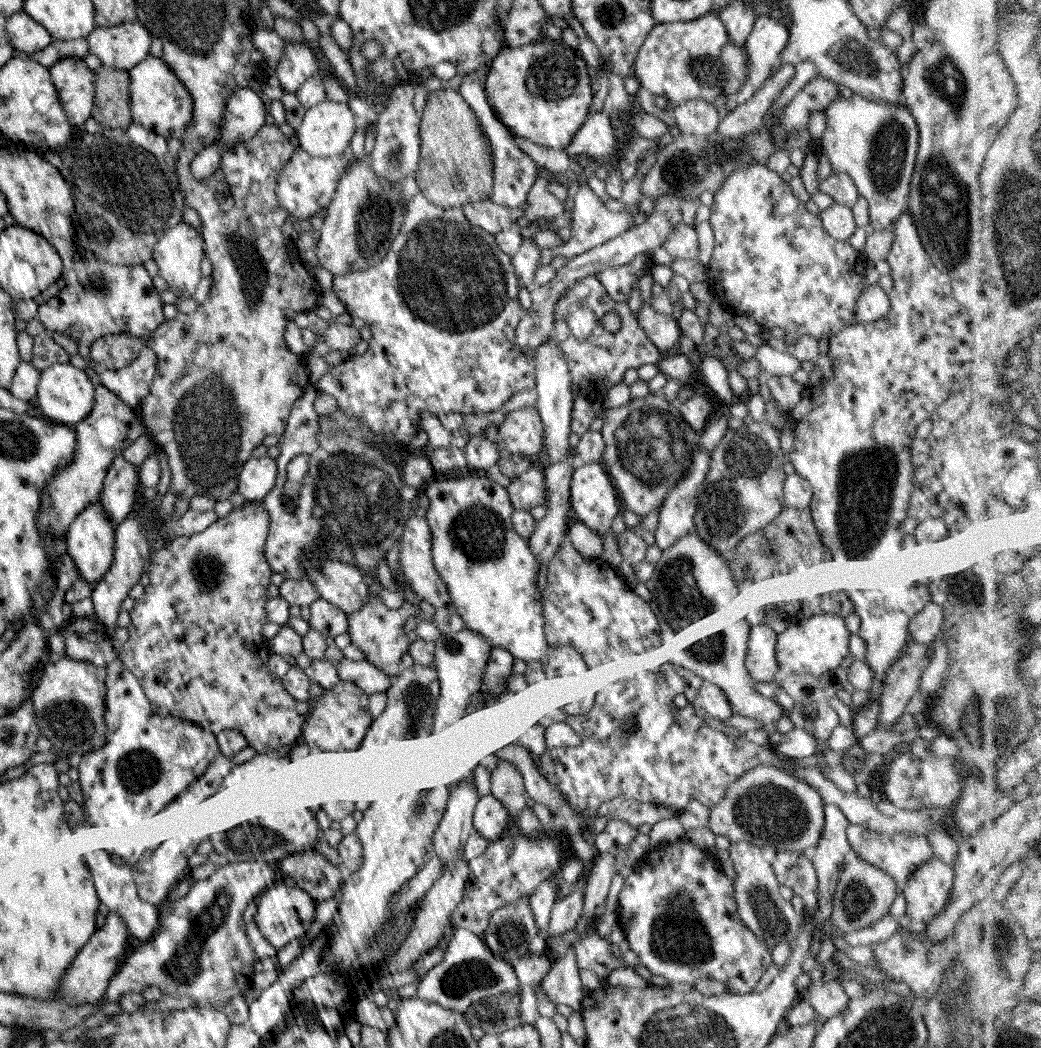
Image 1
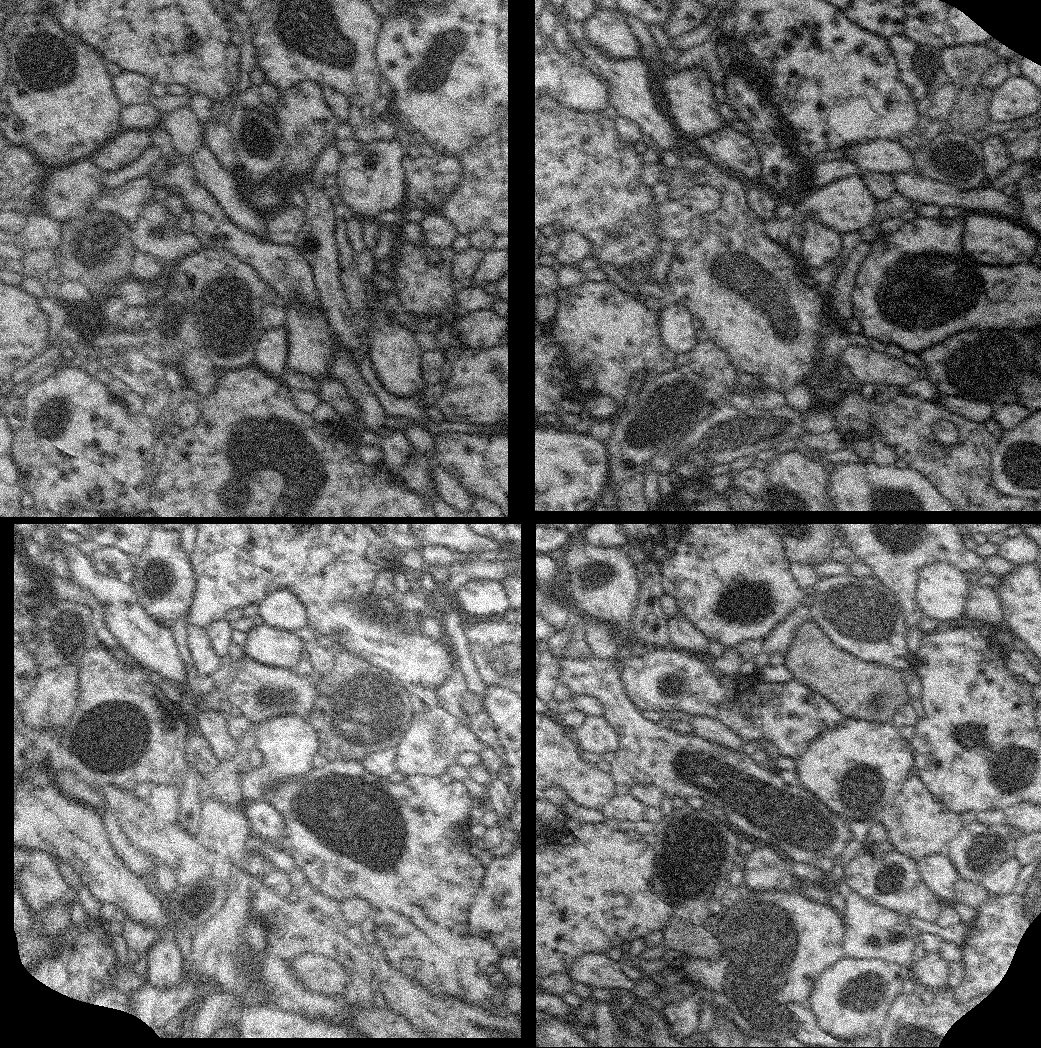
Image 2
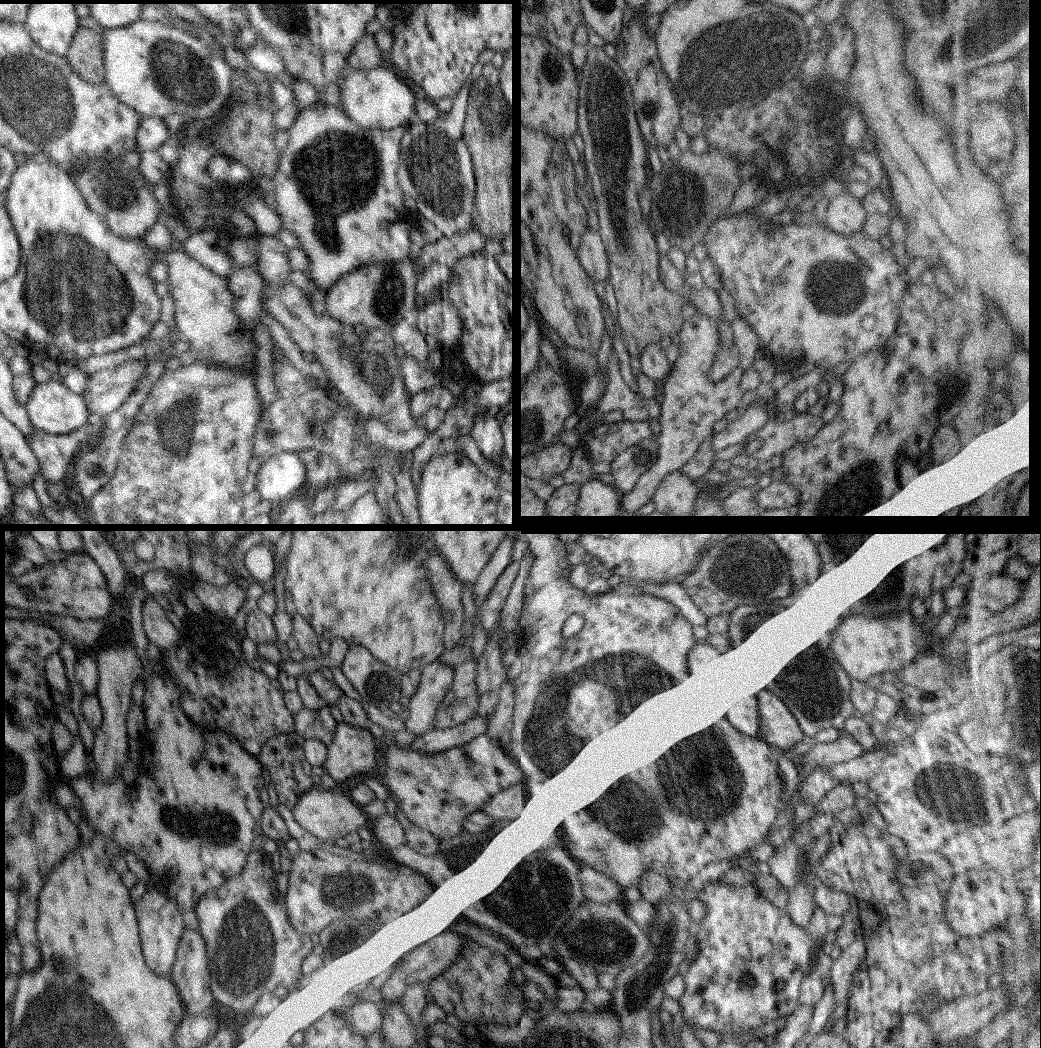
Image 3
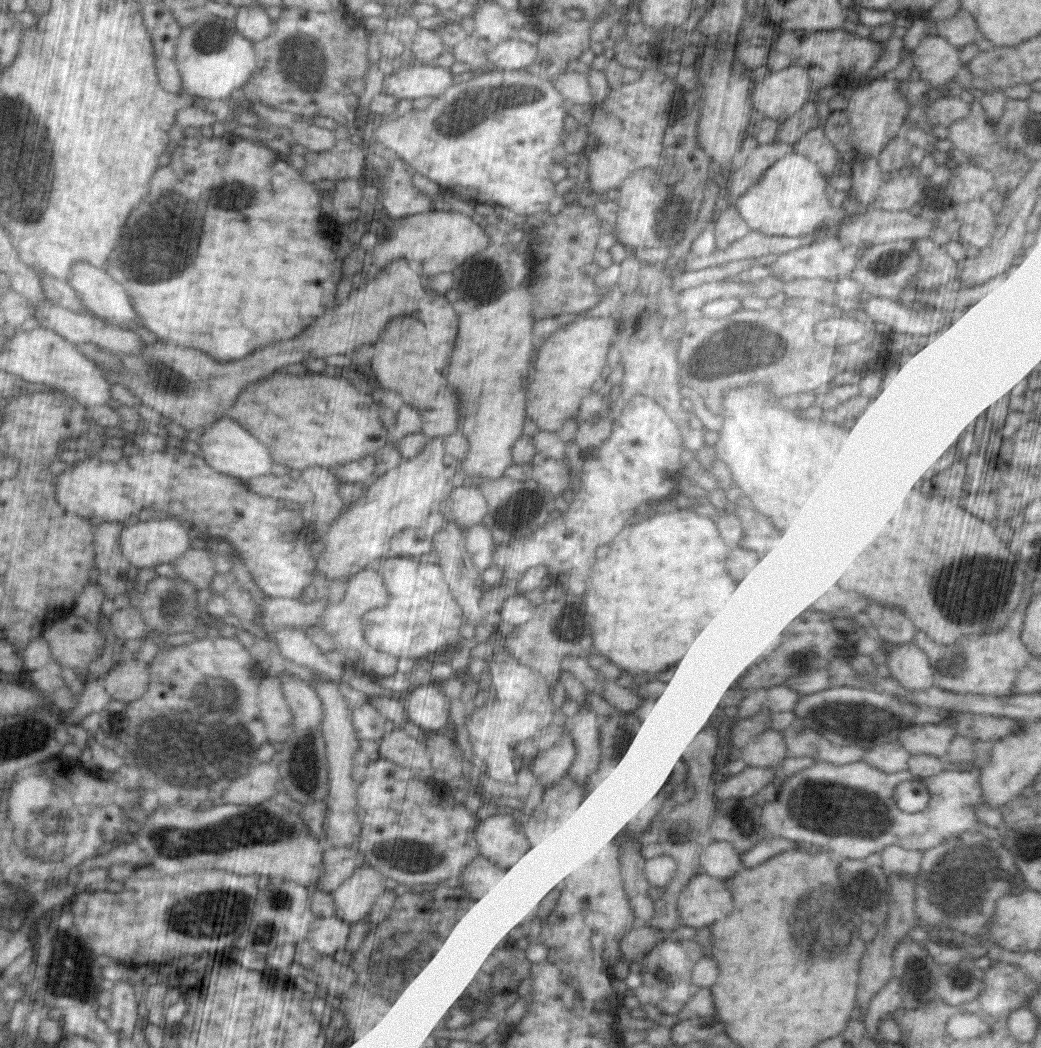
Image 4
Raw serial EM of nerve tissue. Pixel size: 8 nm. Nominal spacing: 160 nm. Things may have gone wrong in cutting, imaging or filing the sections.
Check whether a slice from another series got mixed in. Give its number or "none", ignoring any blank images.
4

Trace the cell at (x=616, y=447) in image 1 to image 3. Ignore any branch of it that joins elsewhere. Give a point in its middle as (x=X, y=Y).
(x=633, y=462)

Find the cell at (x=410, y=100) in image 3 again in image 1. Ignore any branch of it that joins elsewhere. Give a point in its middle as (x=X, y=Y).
(x=327, y=131)

